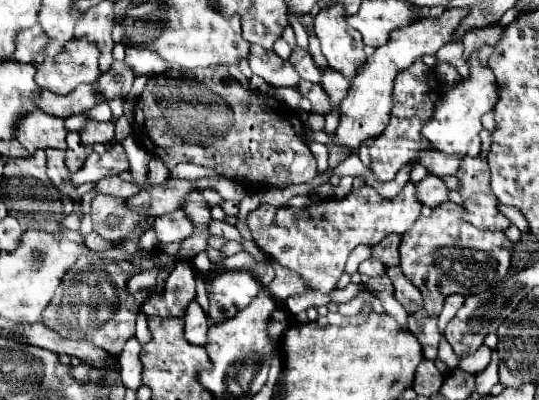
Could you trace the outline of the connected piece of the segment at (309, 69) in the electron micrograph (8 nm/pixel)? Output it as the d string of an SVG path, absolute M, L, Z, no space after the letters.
M296 47L296 49L292 51L292 55L290 55L290 61L292 61L294 69L298 71L298 75L300 75L302 79L312 81L312 83L320 83L322 71L314 65L310 53L306 53L306 51L302 51L300 47Z

